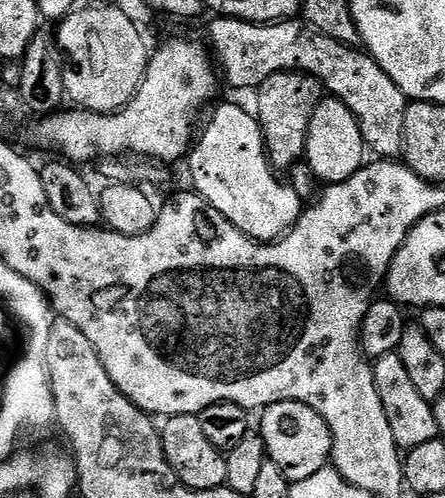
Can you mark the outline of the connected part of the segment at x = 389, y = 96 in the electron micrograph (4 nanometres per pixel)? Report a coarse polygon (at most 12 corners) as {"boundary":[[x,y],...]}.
{"boundary":[[211,21],[221,78],[316,76],[379,160],[403,154],[407,97],[365,50],[302,21]]}

